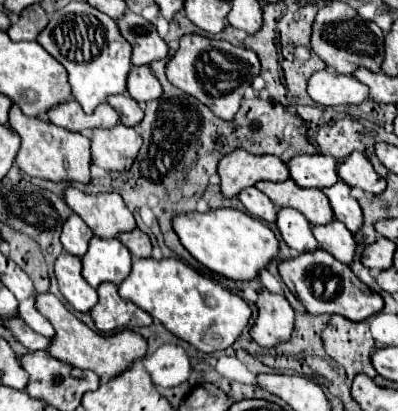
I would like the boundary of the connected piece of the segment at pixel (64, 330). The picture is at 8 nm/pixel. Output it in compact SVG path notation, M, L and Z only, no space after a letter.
M43 293L37 295L37 309L41 315L45 315L49 319L49 323L55 327L57 335L51 341L49 353L55 359L61 359L63 363L69 363L75 369L81 371L95 371L101 381L109 381L117 375L121 375L123 371L127 371L129 365L133 365L137 359L143 359L147 353L147 341L133 331L119 331L113 335L101 335L93 329L89 329L85 323L81 323L71 311L67 311L67 307L51 293Z

